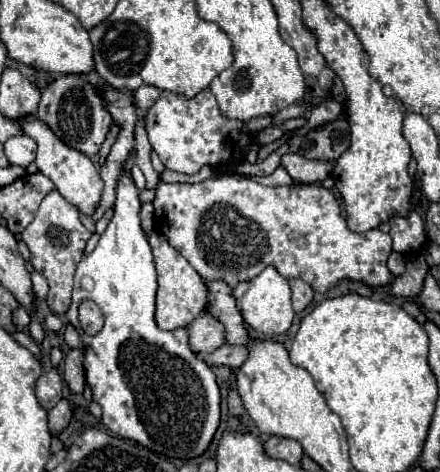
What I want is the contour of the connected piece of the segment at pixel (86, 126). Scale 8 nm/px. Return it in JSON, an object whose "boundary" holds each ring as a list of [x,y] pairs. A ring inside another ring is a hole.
{"boundary":[[[78,75],[58,77],[42,89],[42,101],[36,119],[46,123],[62,143],[92,157],[100,151],[100,145],[104,143],[110,129],[110,113],[106,111],[104,101],[98,93],[100,91],[96,85],[80,79]]]}

